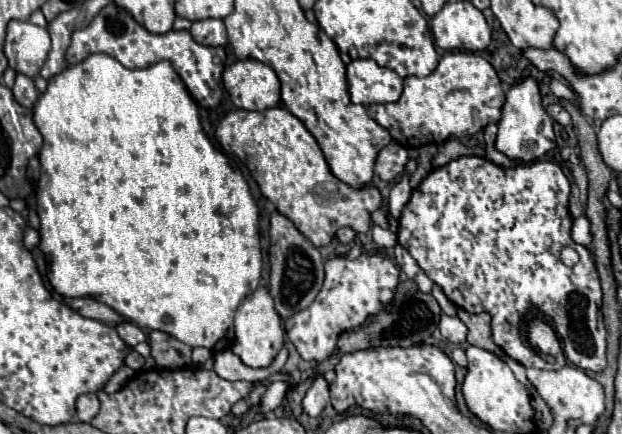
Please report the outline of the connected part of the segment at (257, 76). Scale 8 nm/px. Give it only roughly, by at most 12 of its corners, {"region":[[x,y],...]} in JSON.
{"region":[[259,60],[223,70],[237,108],[279,104],[279,78]]}

